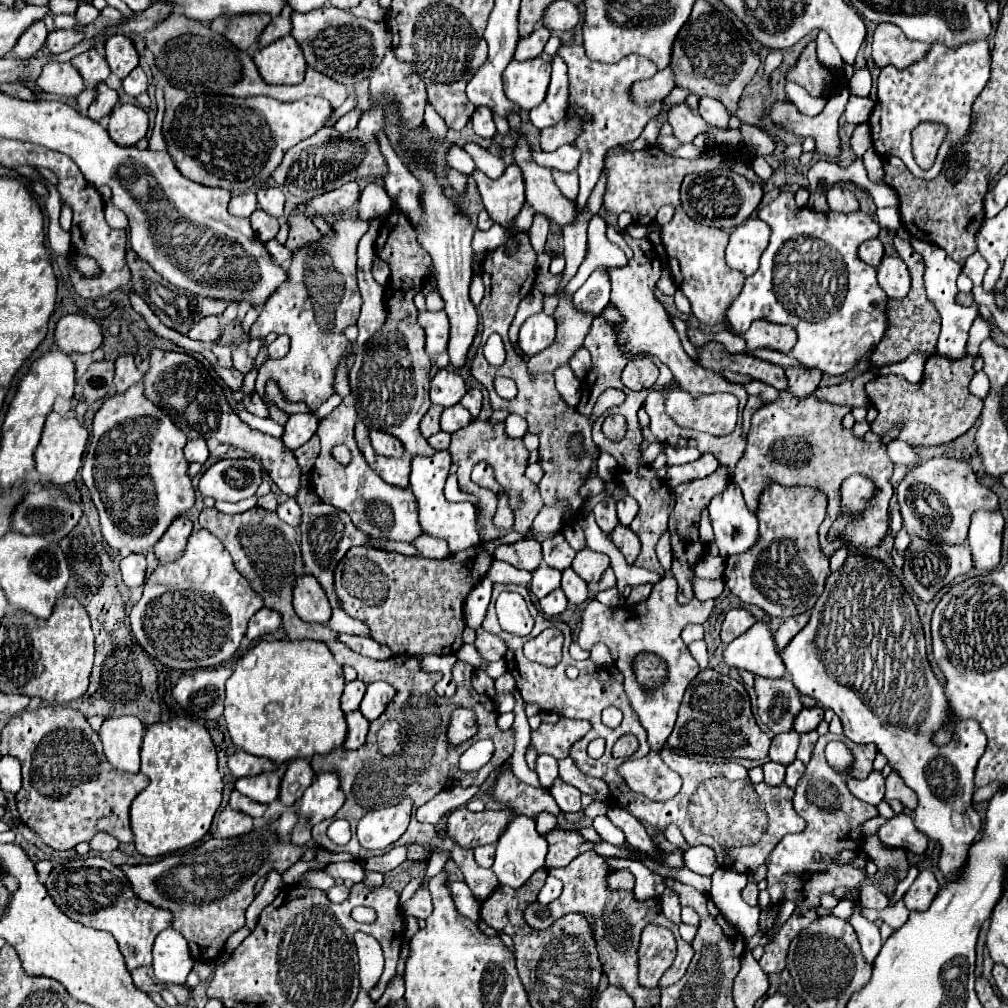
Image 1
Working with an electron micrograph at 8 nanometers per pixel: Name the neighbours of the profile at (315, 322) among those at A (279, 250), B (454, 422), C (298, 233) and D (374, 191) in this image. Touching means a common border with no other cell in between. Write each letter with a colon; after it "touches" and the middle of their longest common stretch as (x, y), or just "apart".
A: touches (291, 261)
B: apart
C: touches (309, 245)
D: touches (361, 219)

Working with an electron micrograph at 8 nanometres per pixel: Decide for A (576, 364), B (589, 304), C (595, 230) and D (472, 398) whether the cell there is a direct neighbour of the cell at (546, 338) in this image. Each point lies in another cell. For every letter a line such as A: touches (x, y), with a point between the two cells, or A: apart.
A: apart
B: apart
C: touches (546, 313)
D: apart

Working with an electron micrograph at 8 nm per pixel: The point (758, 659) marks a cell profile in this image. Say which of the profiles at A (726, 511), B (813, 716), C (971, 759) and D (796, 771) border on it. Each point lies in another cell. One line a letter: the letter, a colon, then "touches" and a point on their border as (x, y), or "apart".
A: apart
B: apart
C: touches (783, 663)
D: apart

